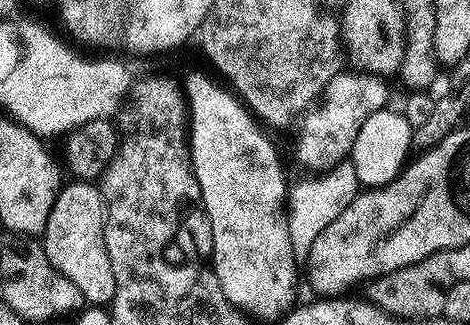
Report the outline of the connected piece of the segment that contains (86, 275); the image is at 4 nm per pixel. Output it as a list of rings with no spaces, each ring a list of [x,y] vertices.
[[[73,179],[62,184],[57,192],[55,207],[51,207],[51,215],[47,215],[47,227],[43,234],[43,246],[47,258],[55,270],[62,273],[82,293],[89,305],[108,306],[115,295],[115,271],[111,269],[111,255],[107,255],[105,242],[105,196],[96,184],[80,179]]]

